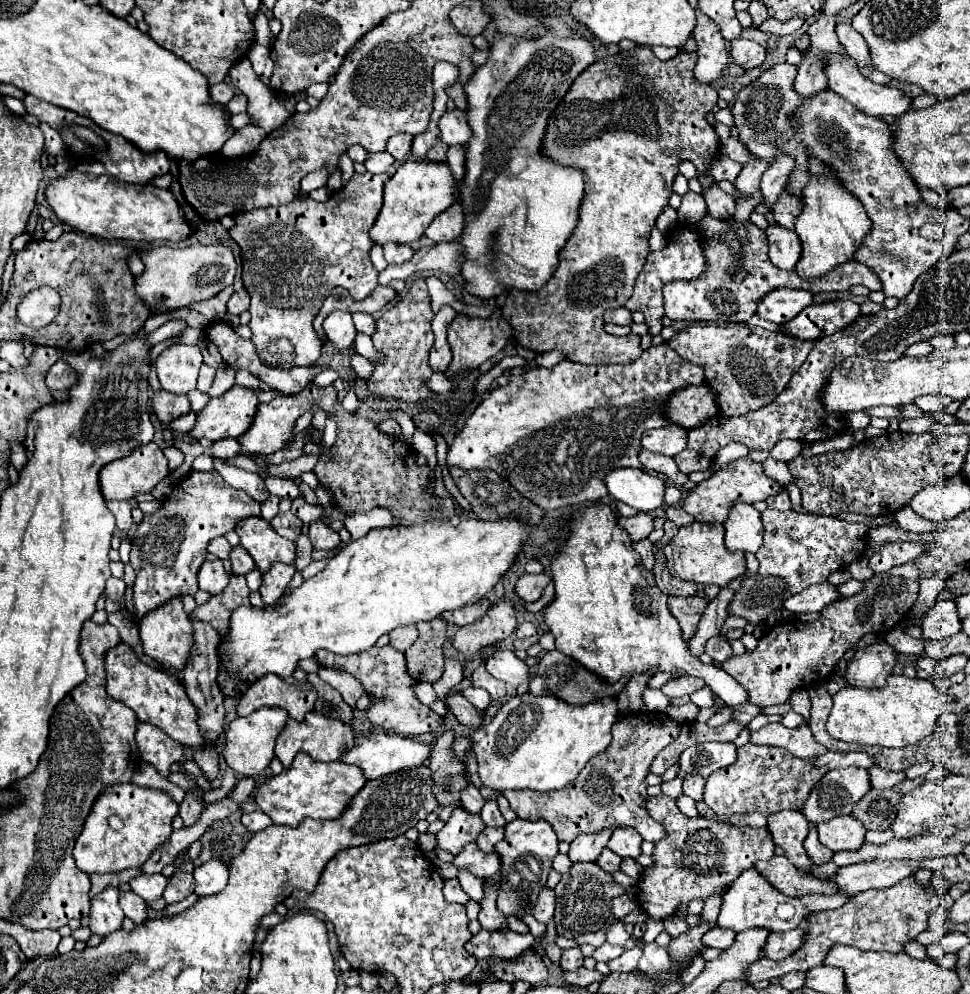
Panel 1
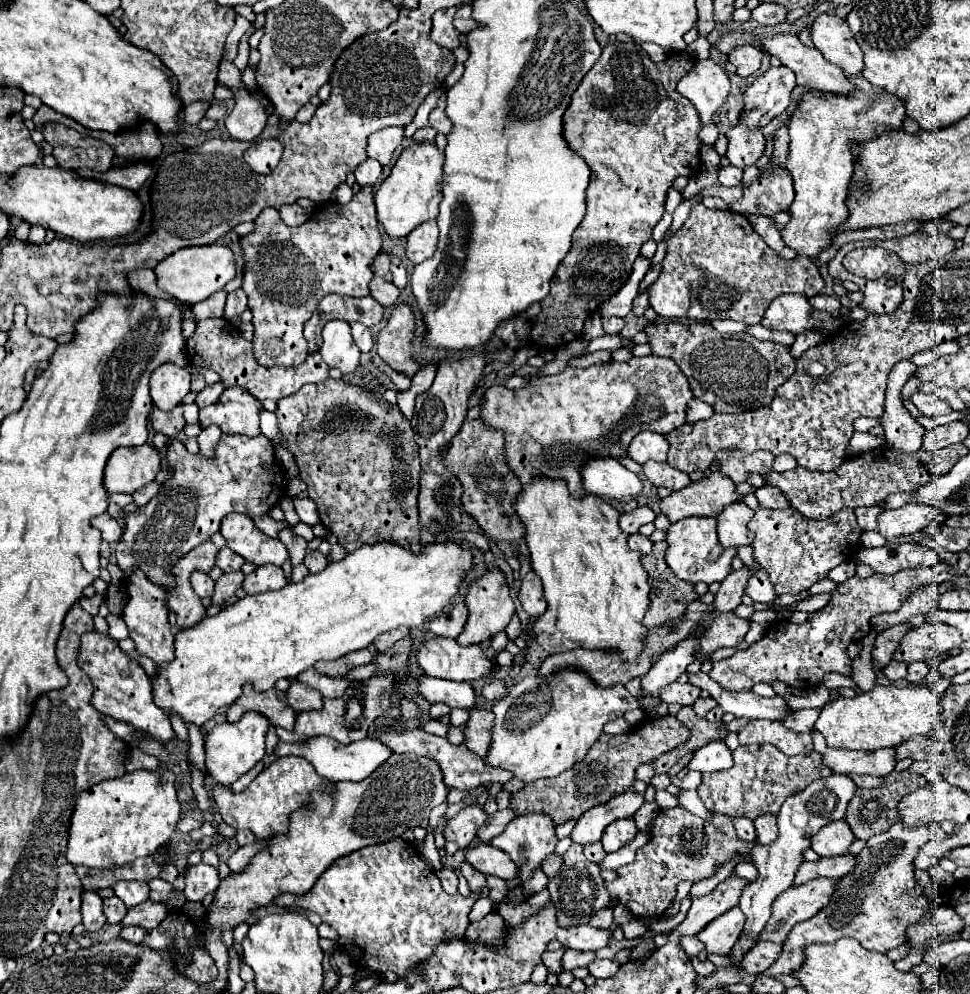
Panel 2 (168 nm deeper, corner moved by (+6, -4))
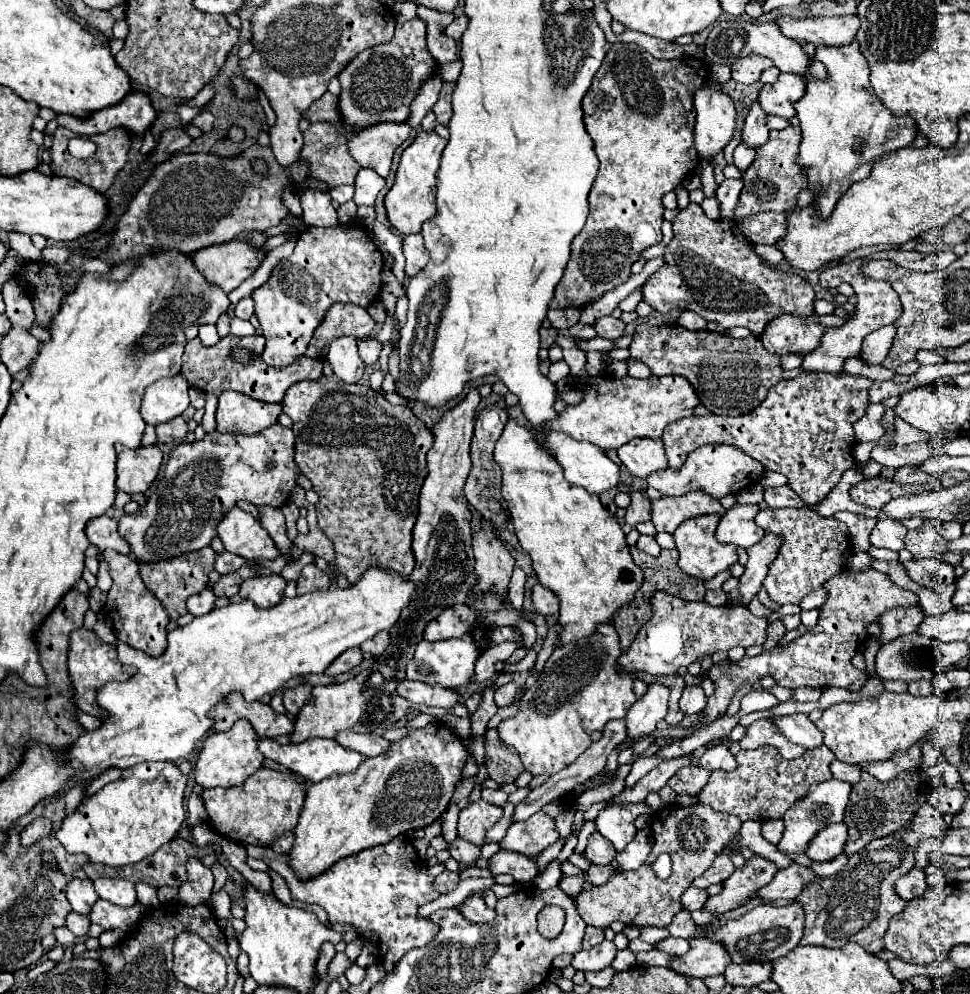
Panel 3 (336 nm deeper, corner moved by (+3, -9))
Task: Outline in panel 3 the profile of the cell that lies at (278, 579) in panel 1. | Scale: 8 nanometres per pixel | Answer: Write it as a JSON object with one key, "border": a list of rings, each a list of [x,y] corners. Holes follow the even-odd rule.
{"border":[[[262,575],[262,577],[242,581],[238,595],[244,599],[252,599],[254,605],[260,609],[268,609],[282,601],[284,587],[286,581],[280,575],[270,575],[270,577]]]}

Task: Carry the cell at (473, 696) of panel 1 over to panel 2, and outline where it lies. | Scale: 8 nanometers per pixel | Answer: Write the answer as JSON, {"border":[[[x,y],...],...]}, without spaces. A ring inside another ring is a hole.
{"border":[[[421,676],[419,690],[433,704],[443,702],[451,708],[467,708],[467,710],[475,706],[473,688],[467,682],[453,682],[453,680],[443,680],[443,678]]]}

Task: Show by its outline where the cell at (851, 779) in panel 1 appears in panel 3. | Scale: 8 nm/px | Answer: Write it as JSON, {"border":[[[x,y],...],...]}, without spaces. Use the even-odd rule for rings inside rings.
{"border":[[[830,779],[824,783],[816,783],[812,785],[812,789],[806,793],[806,797],[802,797],[800,801],[796,801],[786,813],[784,813],[784,837],[778,843],[778,849],[782,853],[806,853],[806,847],[810,843],[810,839],[824,827],[842,821],[844,817],[844,809],[848,805],[848,795],[850,795],[850,785],[846,781],[838,781],[838,779]]]}

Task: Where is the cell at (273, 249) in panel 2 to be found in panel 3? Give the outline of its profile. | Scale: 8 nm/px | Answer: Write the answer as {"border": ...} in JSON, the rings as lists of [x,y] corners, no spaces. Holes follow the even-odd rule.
{"border":[[[360,223],[300,231],[294,253],[280,261],[268,283],[252,293],[256,317],[266,337],[262,361],[282,367],[304,355],[314,329],[334,303],[354,303],[366,309],[382,289],[382,265],[382,253]]]}

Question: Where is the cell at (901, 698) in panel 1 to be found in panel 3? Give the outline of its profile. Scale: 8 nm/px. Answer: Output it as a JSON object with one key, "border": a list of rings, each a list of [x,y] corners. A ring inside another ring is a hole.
{"border":[[[884,691],[876,699],[858,703],[840,703],[824,709],[816,727],[824,733],[824,745],[836,755],[838,761],[862,765],[868,761],[884,761],[894,753],[910,749],[930,729],[936,727],[944,711],[944,701],[936,695],[914,697],[910,693],[888,693]]]}

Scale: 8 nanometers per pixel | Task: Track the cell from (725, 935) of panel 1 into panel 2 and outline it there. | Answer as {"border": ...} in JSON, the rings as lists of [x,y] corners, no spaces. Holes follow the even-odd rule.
{"border":[[[683,936],[681,938],[681,948],[685,952],[689,952],[689,956],[697,956],[701,952],[701,948],[705,948],[705,944],[701,944],[701,940],[697,938],[689,938],[689,936]]]}

